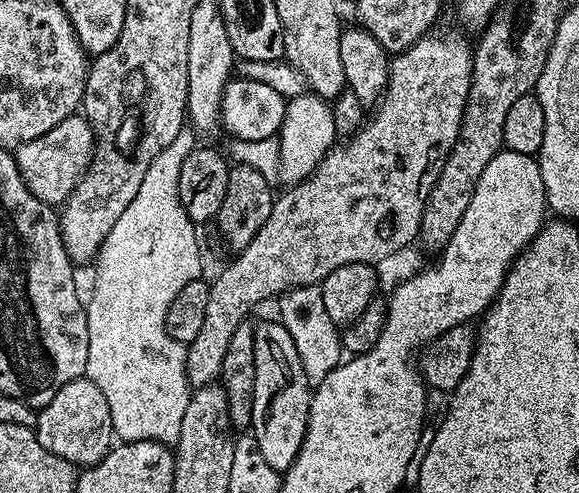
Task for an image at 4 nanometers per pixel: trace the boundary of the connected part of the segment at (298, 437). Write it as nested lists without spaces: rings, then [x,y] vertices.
[[[279,319],[258,322],[255,325],[253,367],[257,371],[257,376],[253,379],[253,415],[249,433],[255,437],[265,462],[269,463],[273,471],[282,475],[297,459],[299,448],[305,439],[307,412],[311,409],[313,384],[306,377],[305,367],[302,366],[301,356],[298,354],[292,335]]]

